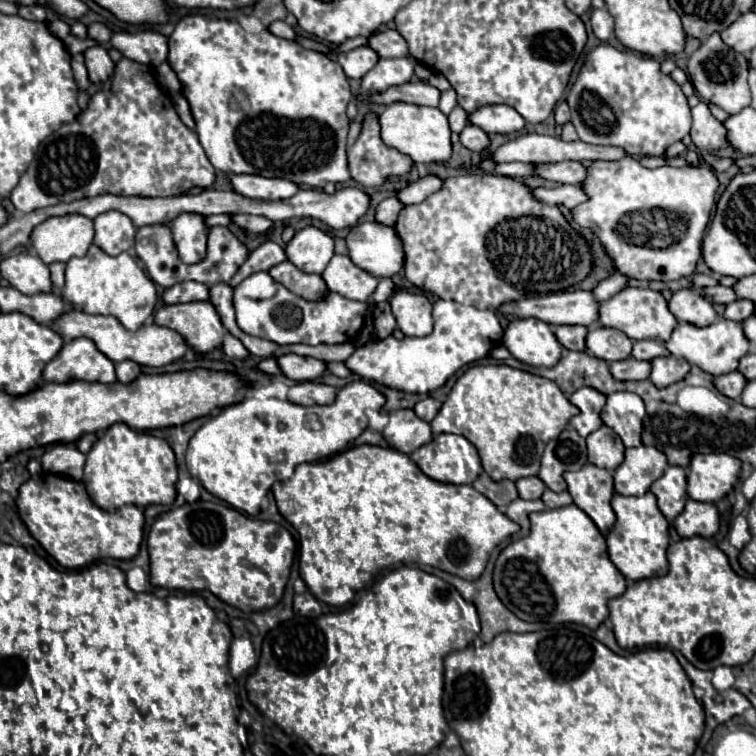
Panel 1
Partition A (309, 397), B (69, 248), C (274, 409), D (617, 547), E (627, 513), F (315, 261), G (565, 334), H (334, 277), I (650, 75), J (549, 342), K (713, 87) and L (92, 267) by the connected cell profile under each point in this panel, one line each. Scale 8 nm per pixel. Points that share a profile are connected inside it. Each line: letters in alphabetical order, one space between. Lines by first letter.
A
B
C
D E
F
G
H
I
J
K
L

